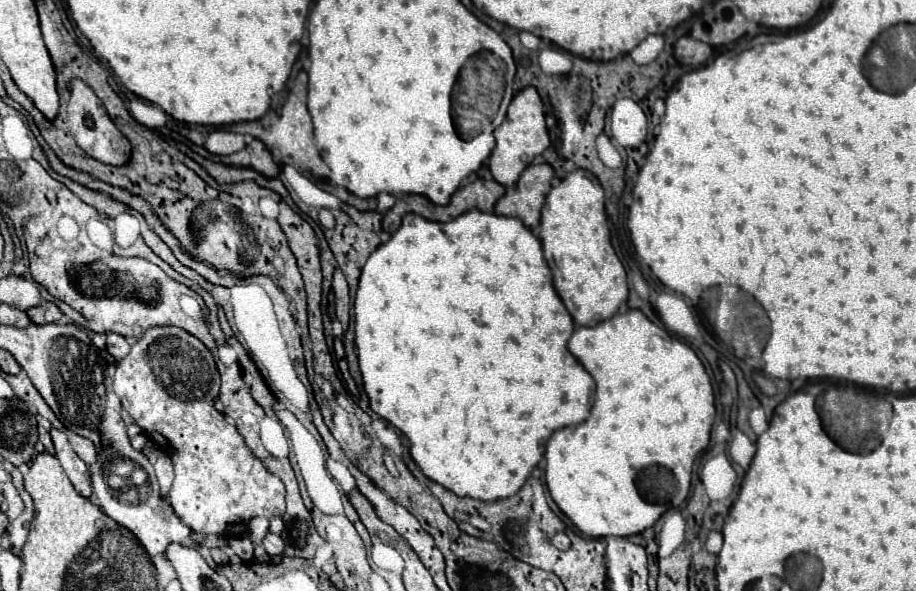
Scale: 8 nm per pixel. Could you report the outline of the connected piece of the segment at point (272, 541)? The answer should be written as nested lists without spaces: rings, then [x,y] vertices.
[[[267,533],[267,537],[263,539],[263,547],[265,547],[265,551],[269,555],[281,555],[283,549],[285,549],[285,543],[283,543],[283,539],[279,535]]]

